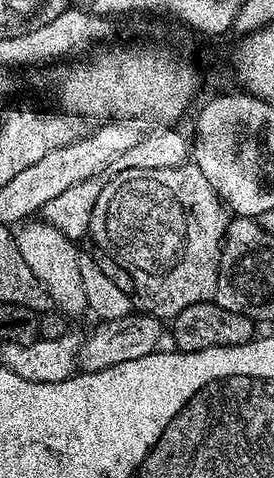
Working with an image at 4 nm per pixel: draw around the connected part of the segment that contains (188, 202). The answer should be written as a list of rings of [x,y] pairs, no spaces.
[[[193,162],[161,170],[129,168],[109,177],[96,198],[88,233],[98,252],[107,252],[128,270],[137,299],[146,303],[145,311],[163,322],[174,319],[181,310],[201,301],[211,301],[216,290],[219,258],[226,237],[230,214],[215,194],[208,178]]]

